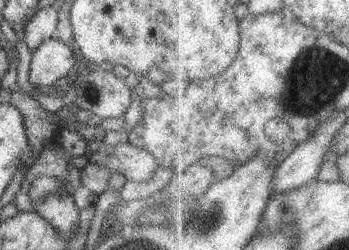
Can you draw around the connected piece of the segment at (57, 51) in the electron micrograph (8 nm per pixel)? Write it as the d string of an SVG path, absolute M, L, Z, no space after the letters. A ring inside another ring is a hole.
M48 39L33 54L29 68L29 82L36 89L51 87L60 79L66 78L78 57L73 50L59 39Z

